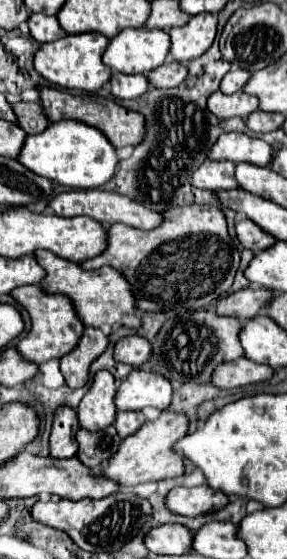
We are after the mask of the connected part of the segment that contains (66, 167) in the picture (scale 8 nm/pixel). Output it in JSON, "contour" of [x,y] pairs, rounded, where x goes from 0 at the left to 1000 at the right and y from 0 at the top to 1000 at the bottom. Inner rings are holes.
{"contour":[[[226,213],[171,224],[171,231],[136,242],[94,242],[66,274],[66,292],[101,306],[213,331],[254,338],[324,338],[366,331],[401,313],[415,284],[387,252],[338,227]]]}

